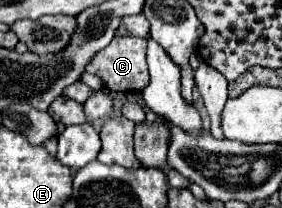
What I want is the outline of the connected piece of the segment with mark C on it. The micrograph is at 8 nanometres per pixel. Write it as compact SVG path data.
M115 37L95 59L91 59L87 71L101 77L111 91L141 91L149 83L145 51L145 39Z

